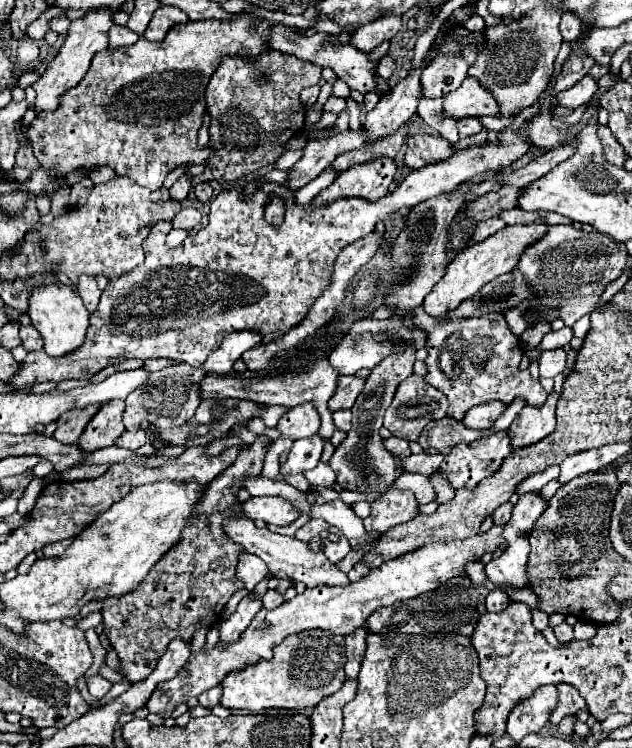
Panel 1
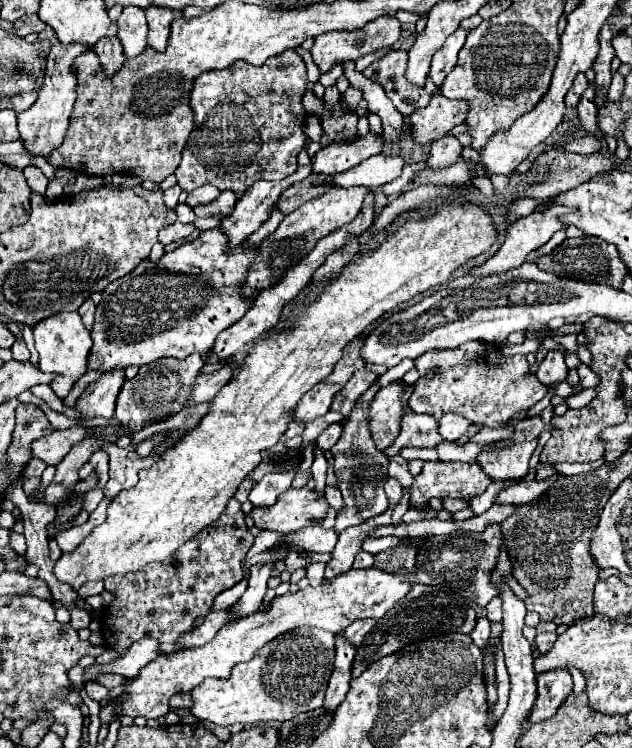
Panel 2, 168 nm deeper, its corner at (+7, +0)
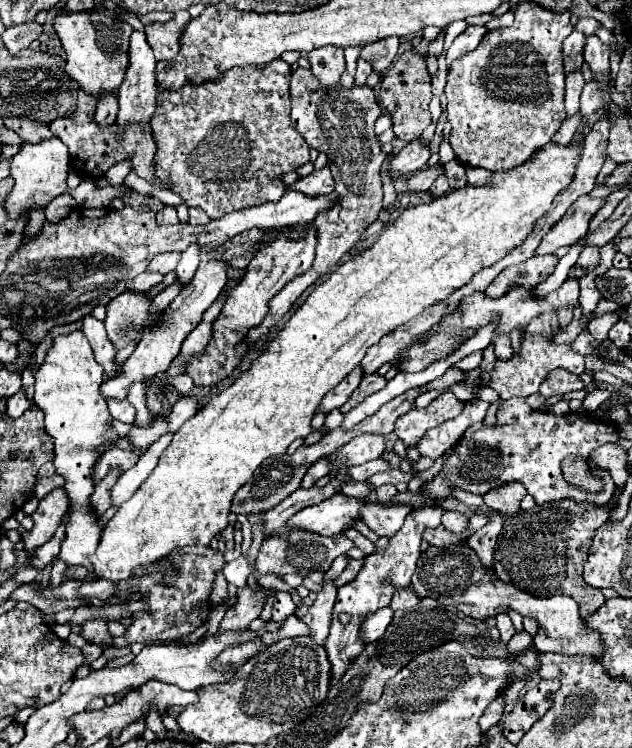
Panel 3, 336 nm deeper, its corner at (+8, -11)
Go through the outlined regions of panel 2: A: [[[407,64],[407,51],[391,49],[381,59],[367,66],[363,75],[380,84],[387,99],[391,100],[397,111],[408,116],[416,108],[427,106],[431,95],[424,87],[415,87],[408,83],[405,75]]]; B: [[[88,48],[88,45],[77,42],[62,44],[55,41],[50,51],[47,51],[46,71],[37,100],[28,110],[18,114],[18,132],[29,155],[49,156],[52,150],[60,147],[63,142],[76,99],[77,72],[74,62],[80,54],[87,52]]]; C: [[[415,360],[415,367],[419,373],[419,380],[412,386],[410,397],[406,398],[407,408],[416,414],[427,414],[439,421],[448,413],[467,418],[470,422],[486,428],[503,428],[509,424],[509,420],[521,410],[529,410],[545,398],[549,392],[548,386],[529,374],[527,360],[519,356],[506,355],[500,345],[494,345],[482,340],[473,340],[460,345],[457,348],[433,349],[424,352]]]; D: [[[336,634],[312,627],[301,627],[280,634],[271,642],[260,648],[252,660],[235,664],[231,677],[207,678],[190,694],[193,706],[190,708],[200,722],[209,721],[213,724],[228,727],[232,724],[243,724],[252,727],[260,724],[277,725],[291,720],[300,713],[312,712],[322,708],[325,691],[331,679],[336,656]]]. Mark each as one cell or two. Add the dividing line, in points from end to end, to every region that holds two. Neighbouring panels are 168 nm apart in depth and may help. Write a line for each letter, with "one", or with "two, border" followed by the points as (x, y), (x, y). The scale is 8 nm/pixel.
A: one
B: one
C: one
D: one

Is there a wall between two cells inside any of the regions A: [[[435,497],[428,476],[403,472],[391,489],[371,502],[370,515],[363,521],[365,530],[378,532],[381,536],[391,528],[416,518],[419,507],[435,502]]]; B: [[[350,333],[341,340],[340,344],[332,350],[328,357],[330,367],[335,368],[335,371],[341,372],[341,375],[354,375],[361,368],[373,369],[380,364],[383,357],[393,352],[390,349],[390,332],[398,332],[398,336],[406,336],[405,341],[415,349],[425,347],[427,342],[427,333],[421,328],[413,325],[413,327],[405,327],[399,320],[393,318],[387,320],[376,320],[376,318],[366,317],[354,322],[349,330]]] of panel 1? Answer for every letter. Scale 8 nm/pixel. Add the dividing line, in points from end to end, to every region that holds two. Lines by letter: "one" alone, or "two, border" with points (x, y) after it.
A: two, border (391, 489), (394, 487), (409, 489), (420, 505)
B: one

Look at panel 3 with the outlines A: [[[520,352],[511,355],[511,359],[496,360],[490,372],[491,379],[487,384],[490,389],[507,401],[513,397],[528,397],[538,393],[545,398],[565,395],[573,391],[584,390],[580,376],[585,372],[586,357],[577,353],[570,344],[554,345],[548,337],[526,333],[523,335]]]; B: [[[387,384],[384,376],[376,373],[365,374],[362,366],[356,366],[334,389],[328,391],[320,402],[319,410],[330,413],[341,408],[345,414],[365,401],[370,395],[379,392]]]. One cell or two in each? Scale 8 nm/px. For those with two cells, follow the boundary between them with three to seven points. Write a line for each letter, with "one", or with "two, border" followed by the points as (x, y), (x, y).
A: two, border (579, 376), (565, 368), (554, 368), (540, 384), (539, 391)
B: two, border (365, 374), (353, 391), (341, 407)

